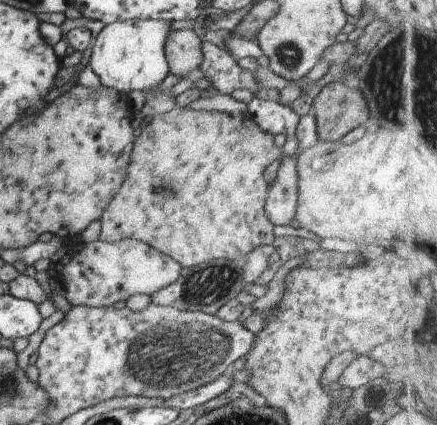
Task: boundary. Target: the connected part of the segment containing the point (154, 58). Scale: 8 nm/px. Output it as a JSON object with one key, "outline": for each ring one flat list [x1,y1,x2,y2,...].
{"outline":[[124,20,106,24,92,39,87,64,102,86,127,96,130,91,143,91,157,87,169,74,163,50,170,26,160,20]]}

